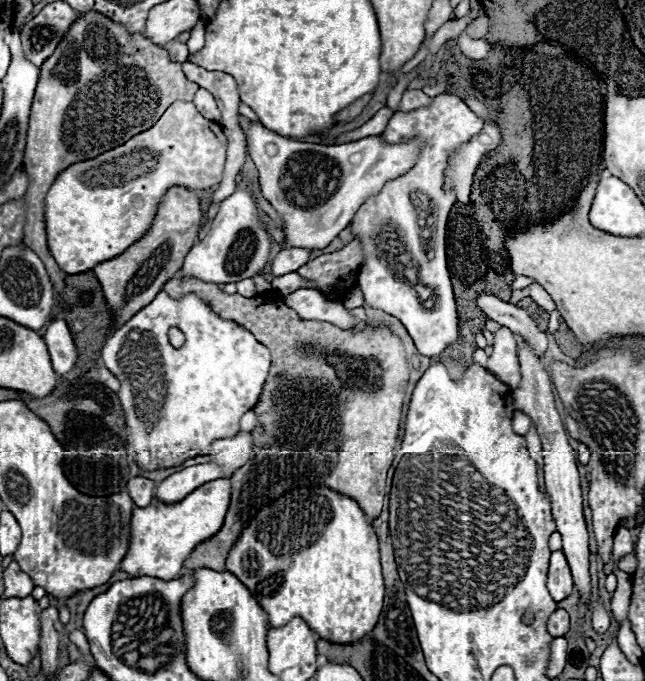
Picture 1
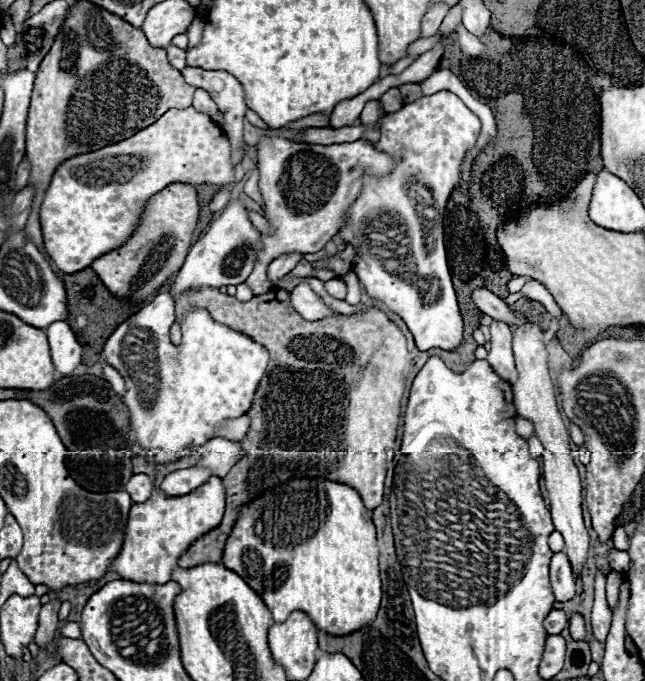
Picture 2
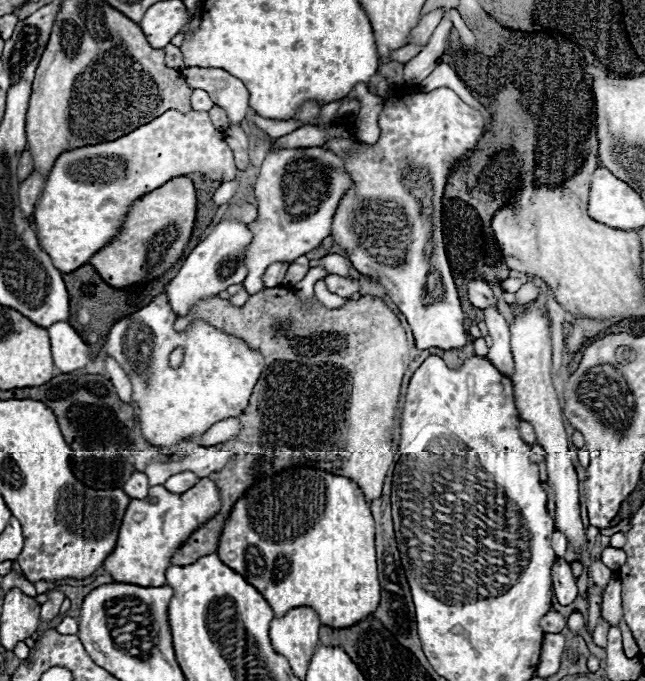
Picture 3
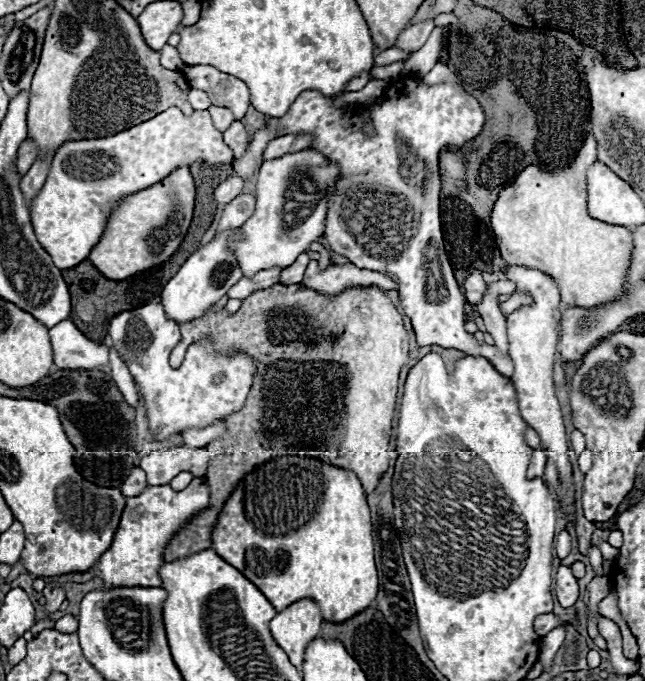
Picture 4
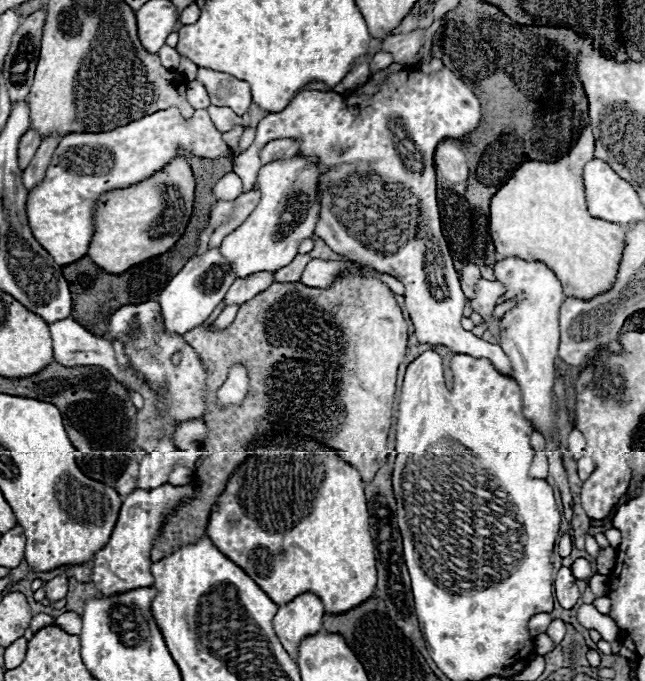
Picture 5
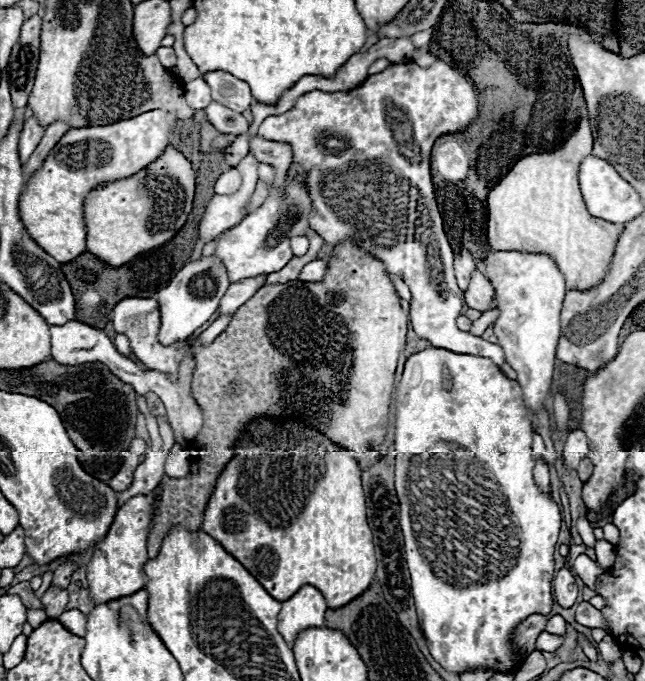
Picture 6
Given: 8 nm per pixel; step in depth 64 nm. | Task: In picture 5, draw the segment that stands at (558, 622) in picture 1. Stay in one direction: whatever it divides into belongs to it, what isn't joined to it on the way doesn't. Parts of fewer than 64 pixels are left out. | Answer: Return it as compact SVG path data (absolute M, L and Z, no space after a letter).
M536 614L536 616L532 616L530 622L528 622L528 632L530 632L530 636L538 636L538 634L546 632L546 628L548 628L550 622L552 622L550 614Z

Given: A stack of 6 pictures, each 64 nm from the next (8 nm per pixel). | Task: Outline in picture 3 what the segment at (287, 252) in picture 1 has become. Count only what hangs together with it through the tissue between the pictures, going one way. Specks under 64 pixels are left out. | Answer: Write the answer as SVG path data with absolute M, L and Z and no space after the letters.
M276 262L276 264L268 266L268 270L266 270L264 276L262 276L264 286L266 286L266 288L276 288L276 286L280 286L280 284L282 284L282 278L284 278L284 274L286 274L286 270L288 270L288 266L290 266L290 264L284 264L284 262Z

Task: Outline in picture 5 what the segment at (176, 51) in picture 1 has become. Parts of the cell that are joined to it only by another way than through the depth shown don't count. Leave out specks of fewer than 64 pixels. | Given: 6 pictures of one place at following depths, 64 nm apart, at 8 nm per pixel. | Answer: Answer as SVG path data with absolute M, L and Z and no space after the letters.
M162 46L162 48L158 50L158 56L160 56L160 60L162 60L162 66L168 68L168 70L174 70L174 68L178 66L178 62L180 62L178 52L176 52L174 48L170 48L170 46Z

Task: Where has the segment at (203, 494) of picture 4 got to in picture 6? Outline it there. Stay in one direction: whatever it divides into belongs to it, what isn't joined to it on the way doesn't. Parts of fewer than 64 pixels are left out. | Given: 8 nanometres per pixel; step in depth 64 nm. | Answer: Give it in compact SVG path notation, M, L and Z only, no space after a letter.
M154 492L144 496L130 498L114 516L114 522L110 524L106 536L96 544L92 560L86 568L86 578L88 578L88 590L90 590L90 600L94 606L106 604L116 598L130 596L138 590L144 588L144 574L142 566L146 562L146 538L150 530L150 518L152 518L152 502L154 502Z

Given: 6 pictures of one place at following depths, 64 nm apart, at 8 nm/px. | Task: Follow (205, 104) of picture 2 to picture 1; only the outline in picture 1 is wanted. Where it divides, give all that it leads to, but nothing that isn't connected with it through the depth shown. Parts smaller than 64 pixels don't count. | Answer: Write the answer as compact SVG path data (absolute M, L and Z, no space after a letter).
M200 88L200 90L196 92L196 96L194 96L194 106L200 110L200 114L204 114L204 118L214 120L214 122L220 120L220 110L218 110L218 106L216 106L216 102L214 102L214 96L208 94L208 90Z

